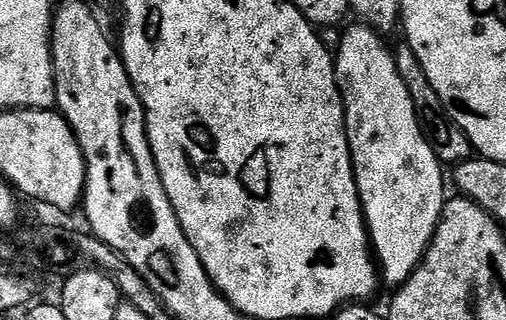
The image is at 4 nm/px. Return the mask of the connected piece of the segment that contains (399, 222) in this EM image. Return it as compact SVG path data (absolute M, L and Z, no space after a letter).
M355 24L340 34L334 54L336 82L344 98L344 130L348 134L348 147L352 153L352 167L356 173L356 187L364 209L364 222L368 225L370 245L378 263L383 285L391 288L403 286L405 280L420 267L420 261L432 243L434 232L444 211L445 167L434 156L434 148L426 140L420 118L406 88L406 80L398 72L396 55L383 42L381 35L370 26Z

